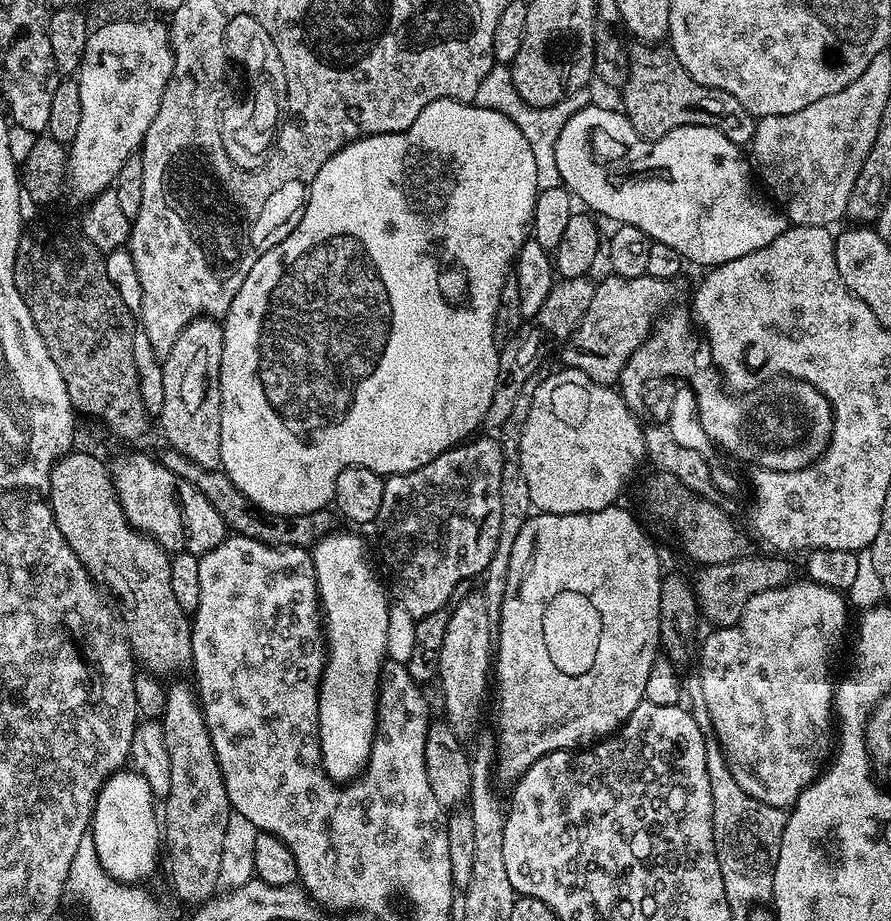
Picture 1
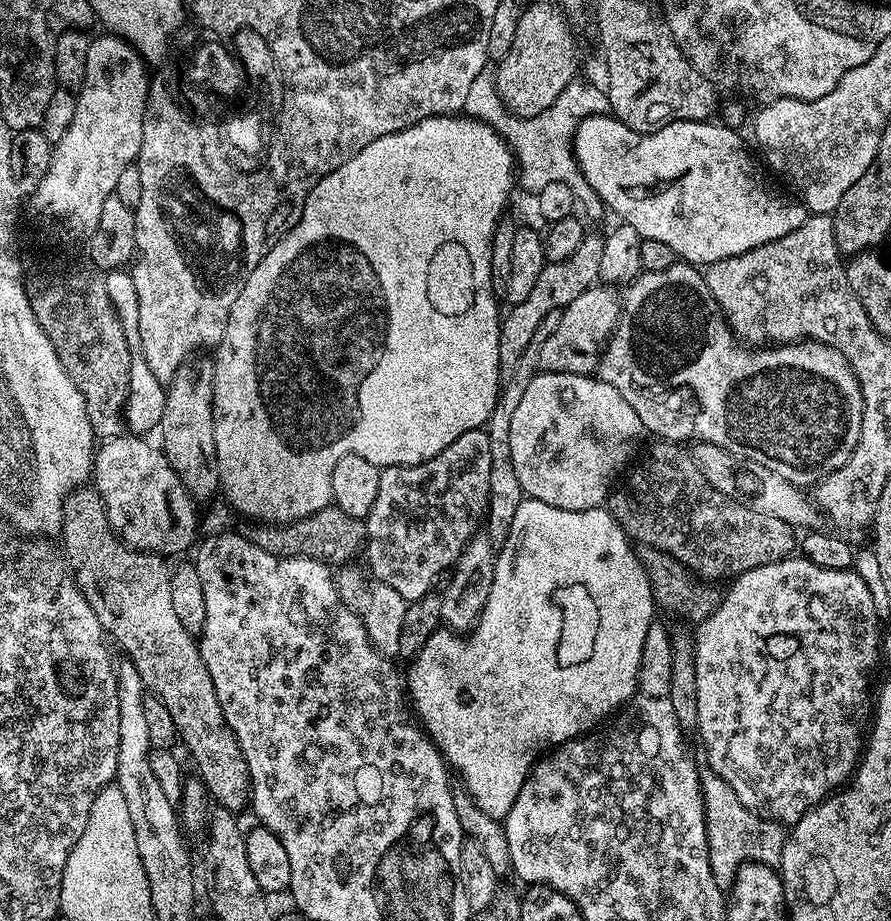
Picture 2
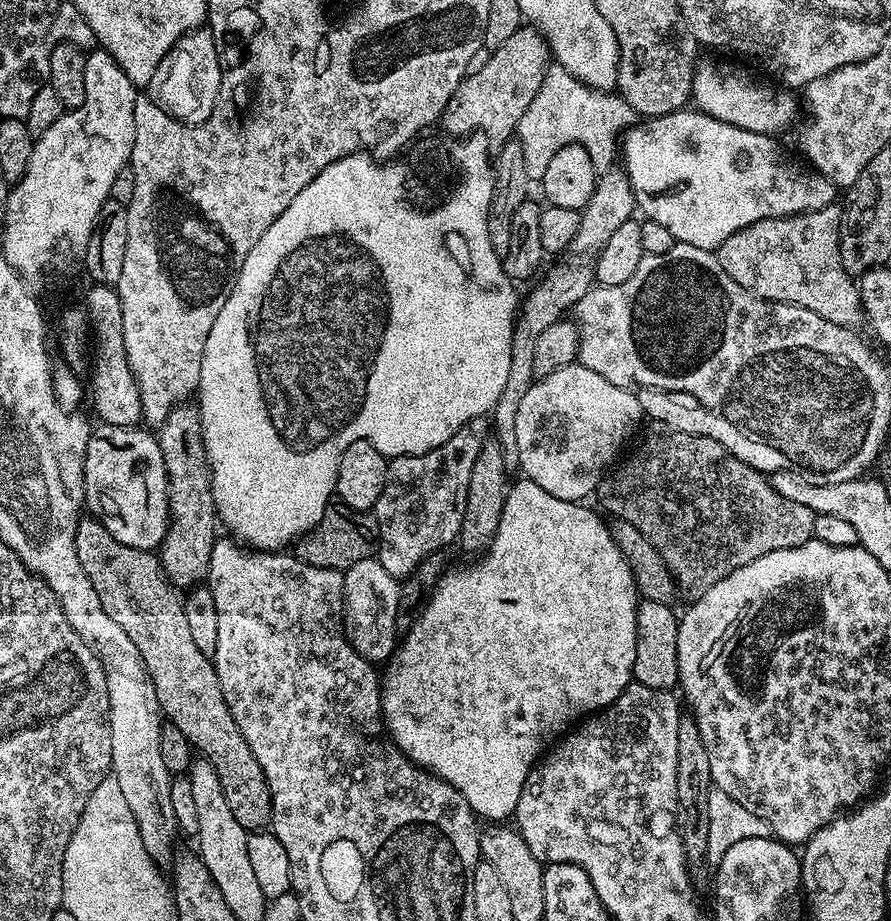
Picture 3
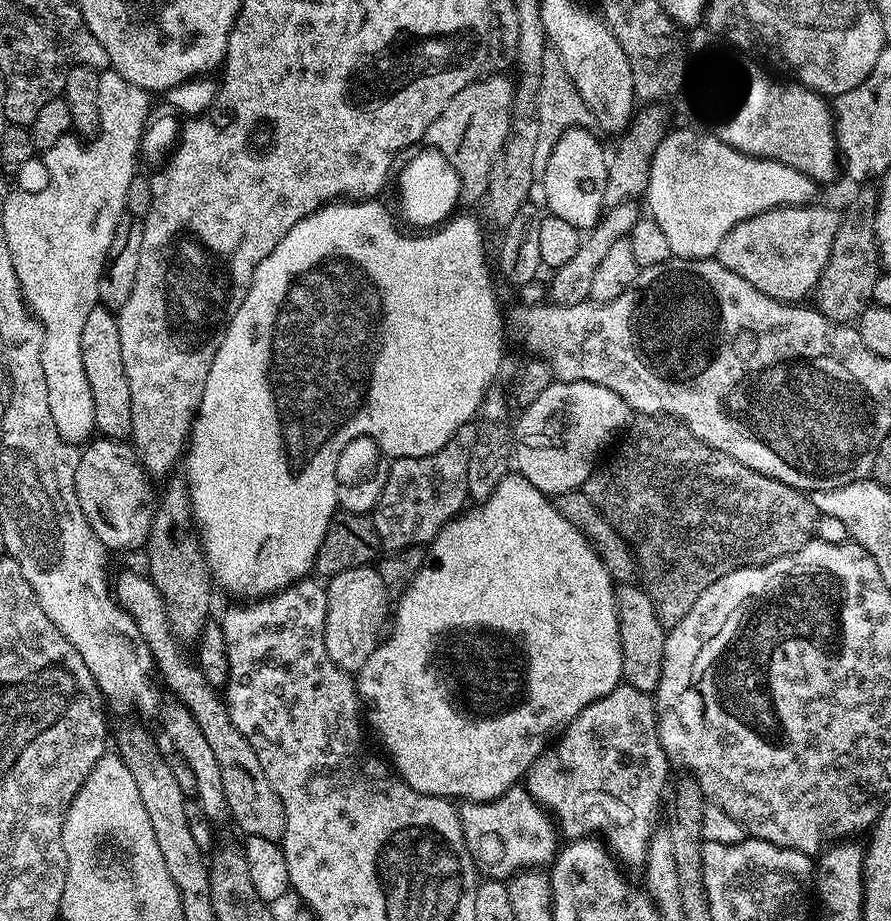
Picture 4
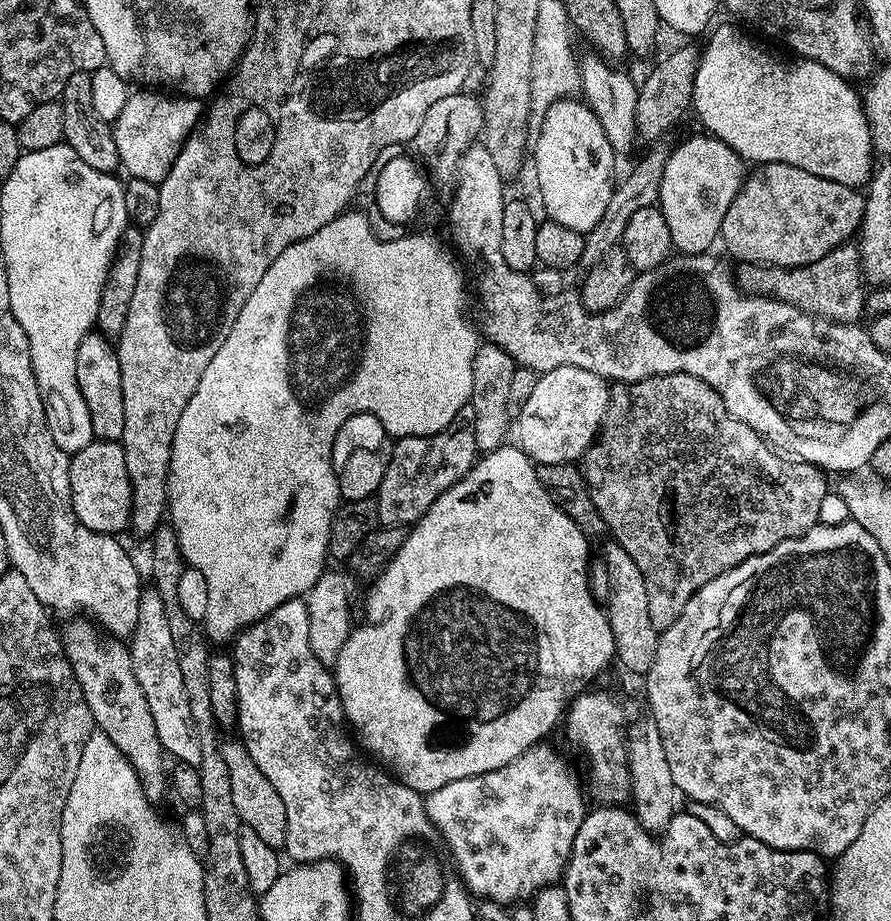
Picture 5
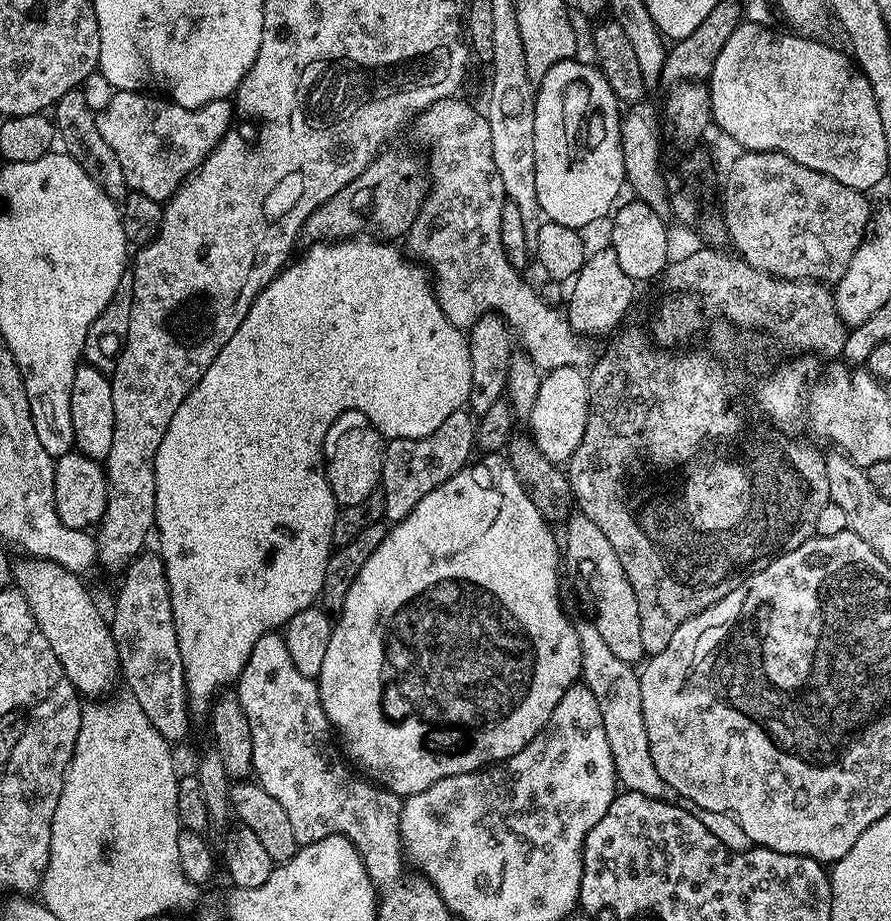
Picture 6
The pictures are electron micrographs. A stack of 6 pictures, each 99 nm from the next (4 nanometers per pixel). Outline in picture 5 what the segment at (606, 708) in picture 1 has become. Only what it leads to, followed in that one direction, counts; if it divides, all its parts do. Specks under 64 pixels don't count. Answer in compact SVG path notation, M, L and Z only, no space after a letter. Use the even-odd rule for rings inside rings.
M519 446L508 447L498 447L489 456L473 464L453 488L436 500L417 524L407 529L398 554L371 581L372 589L364 604L364 621L361 624L359 621L353 627L334 665L336 689L344 707L344 719L350 725L355 739L369 753L372 751L371 755L401 784L421 794L438 790L448 782L498 770L548 738L552 727L559 720L561 723L569 704L591 685L588 684L591 680L599 678L600 671L608 663L613 663L616 654L605 609L596 605L592 588L588 585L589 537L585 529L574 523L550 492L544 489L536 473L537 467L523 449Z

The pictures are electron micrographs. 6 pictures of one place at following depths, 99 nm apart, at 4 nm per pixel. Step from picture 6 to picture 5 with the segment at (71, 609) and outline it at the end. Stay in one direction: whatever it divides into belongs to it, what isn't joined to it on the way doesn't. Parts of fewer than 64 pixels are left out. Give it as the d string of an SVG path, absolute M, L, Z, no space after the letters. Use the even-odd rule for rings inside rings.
M72 618L69 620L72 621L65 626L64 632L62 628L64 656L72 663L76 681L86 698L86 706L90 706L92 723L99 731L106 734L106 738L110 738L110 742L114 742L114 746L118 746L118 750L122 750L122 754L128 759L130 766L134 766L140 779L140 785L144 788L144 797L150 801L159 802L164 796L164 791L167 793L170 788L170 768L169 765L164 765L166 753L162 742L158 742L158 730L154 730L154 718L150 715L150 705L146 702L146 694L142 694L142 686L138 686L138 678L134 678L134 666L127 647L121 646L119 648L116 645L119 643L116 642L103 644L80 621L83 619Z

